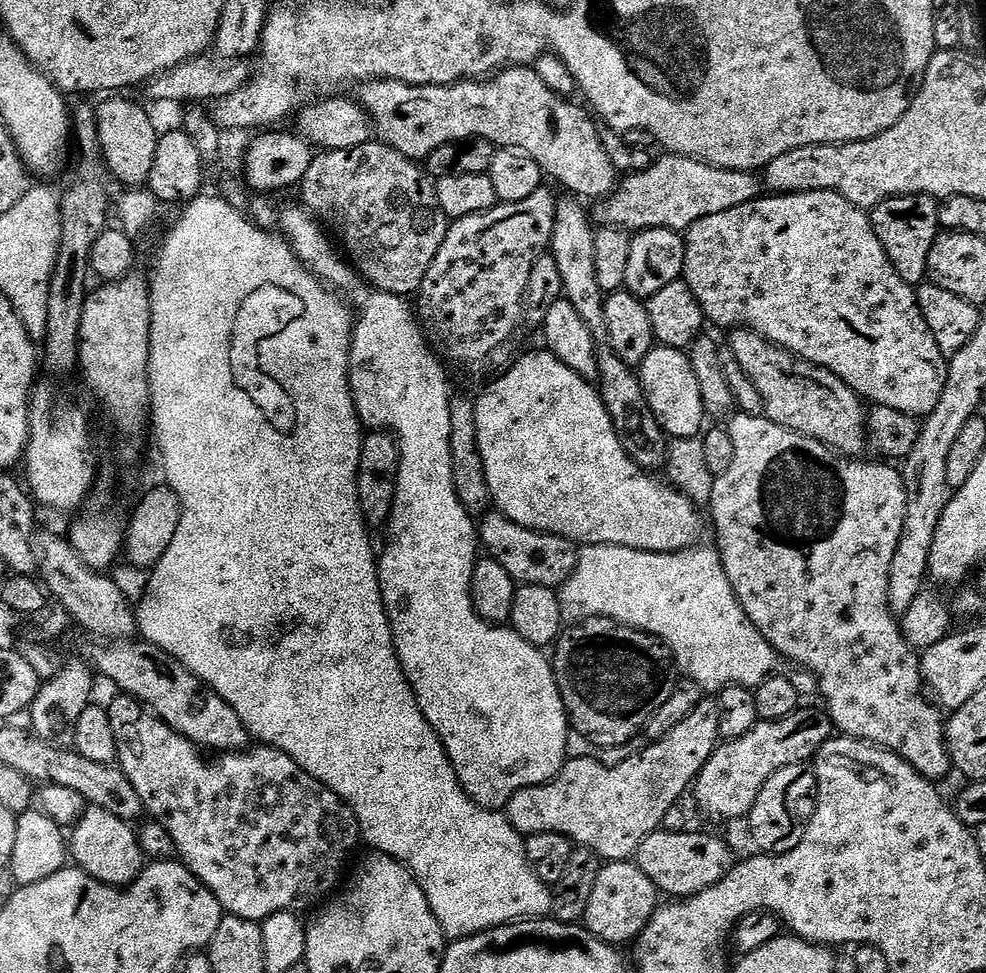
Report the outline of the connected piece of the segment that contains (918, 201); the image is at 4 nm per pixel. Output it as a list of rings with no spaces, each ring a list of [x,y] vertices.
[[[889,196],[871,209],[870,219],[896,273],[907,284],[919,286],[925,283],[930,250],[942,231],[940,204],[930,196]]]

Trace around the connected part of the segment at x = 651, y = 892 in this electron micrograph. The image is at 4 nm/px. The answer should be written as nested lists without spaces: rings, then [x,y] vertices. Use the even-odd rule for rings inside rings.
[[[608,862],[601,867],[586,902],[583,927],[592,935],[613,946],[631,945],[652,920],[658,907],[658,889],[632,862]]]

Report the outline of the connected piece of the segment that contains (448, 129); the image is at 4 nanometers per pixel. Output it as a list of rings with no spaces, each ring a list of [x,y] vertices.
[[[509,66],[479,82],[462,80],[446,86],[414,86],[397,80],[369,80],[361,83],[359,88],[358,103],[367,110],[372,120],[375,139],[398,150],[398,154],[407,156],[413,162],[427,161],[443,144],[477,136],[500,148],[520,149],[538,162],[545,177],[553,176],[562,187],[572,191],[569,193],[585,201],[599,202],[616,189],[618,173],[600,140],[601,129],[597,121],[583,107],[580,109],[576,104],[563,104],[559,94],[532,66]]]

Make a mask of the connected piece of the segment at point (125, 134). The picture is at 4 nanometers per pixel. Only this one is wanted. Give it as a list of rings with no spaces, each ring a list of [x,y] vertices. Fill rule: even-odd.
[[[116,94],[104,98],[95,109],[97,138],[103,158],[112,173],[112,179],[120,186],[136,190],[147,185],[150,170],[154,170],[154,154],[158,150],[160,136],[144,108],[139,108],[132,100],[123,100],[123,95]]]

